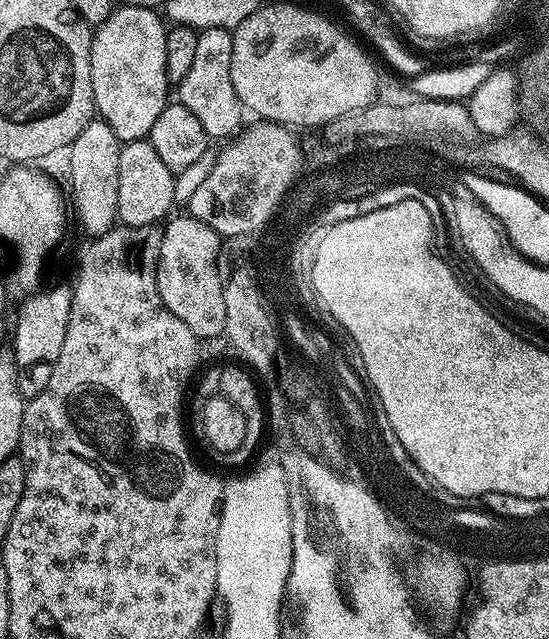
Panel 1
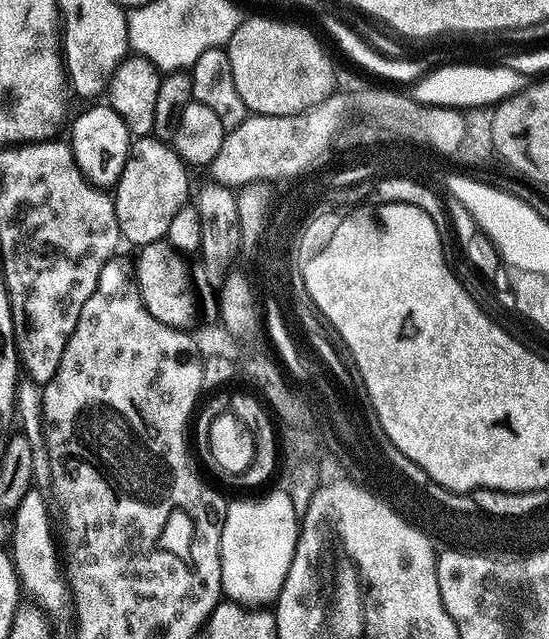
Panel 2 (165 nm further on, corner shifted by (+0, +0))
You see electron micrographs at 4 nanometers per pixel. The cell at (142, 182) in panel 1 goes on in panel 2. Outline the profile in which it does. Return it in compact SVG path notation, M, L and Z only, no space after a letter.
M152 134L133 139L126 166L114 185L120 235L127 243L129 240L135 246L143 246L167 237L174 214L178 214L190 200L188 172L189 165L180 159L171 143Z

